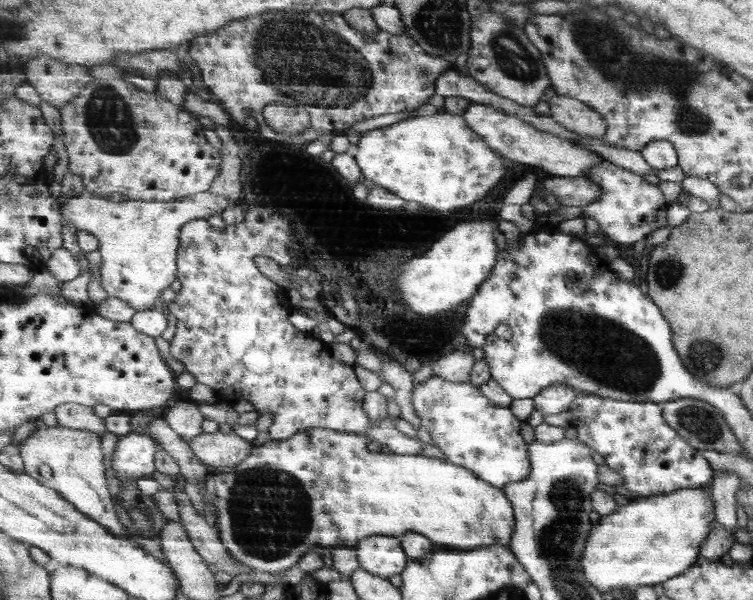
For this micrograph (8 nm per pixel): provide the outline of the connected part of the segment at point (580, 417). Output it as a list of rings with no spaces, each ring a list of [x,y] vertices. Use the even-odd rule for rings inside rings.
[[[576,394],[576,399],[570,407],[573,414],[571,426],[575,427],[579,439],[586,442],[593,451],[605,458],[605,464],[619,473],[622,485],[636,495],[635,499],[667,495],[685,488],[701,488],[707,482],[714,480],[716,469],[709,464],[703,452],[688,443],[672,425],[665,420],[663,403],[649,401],[613,400],[609,397]]]

